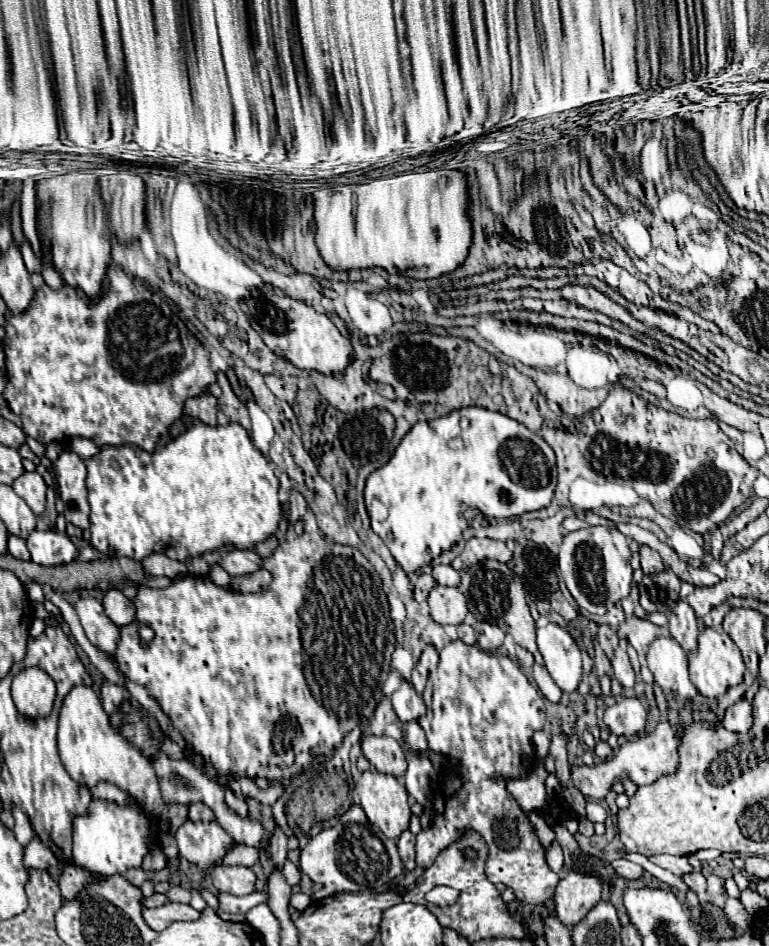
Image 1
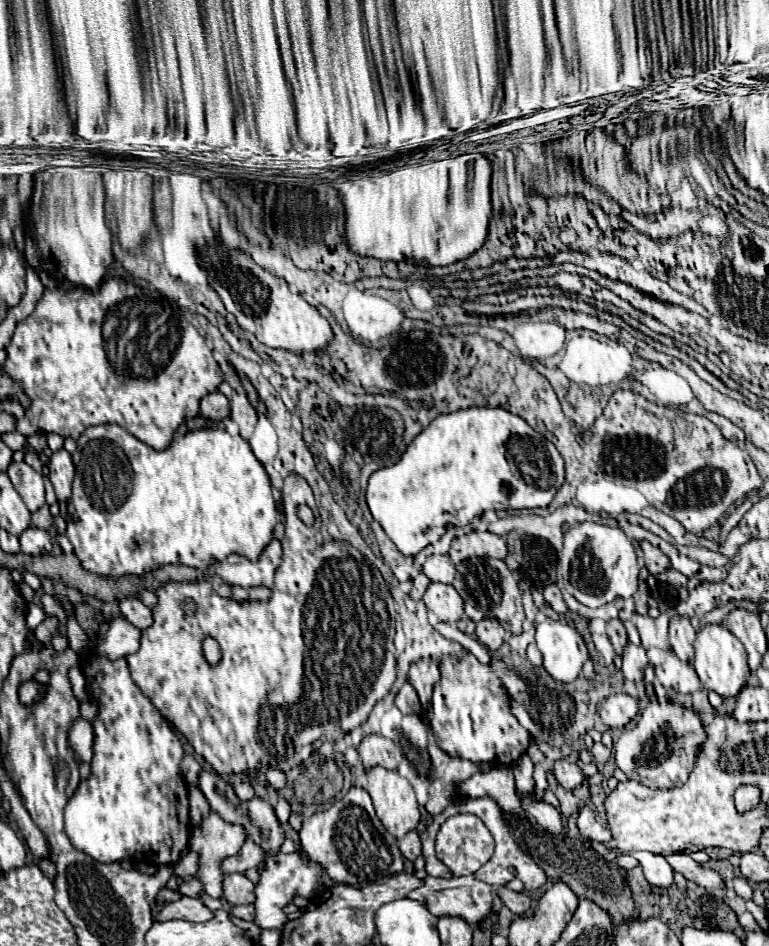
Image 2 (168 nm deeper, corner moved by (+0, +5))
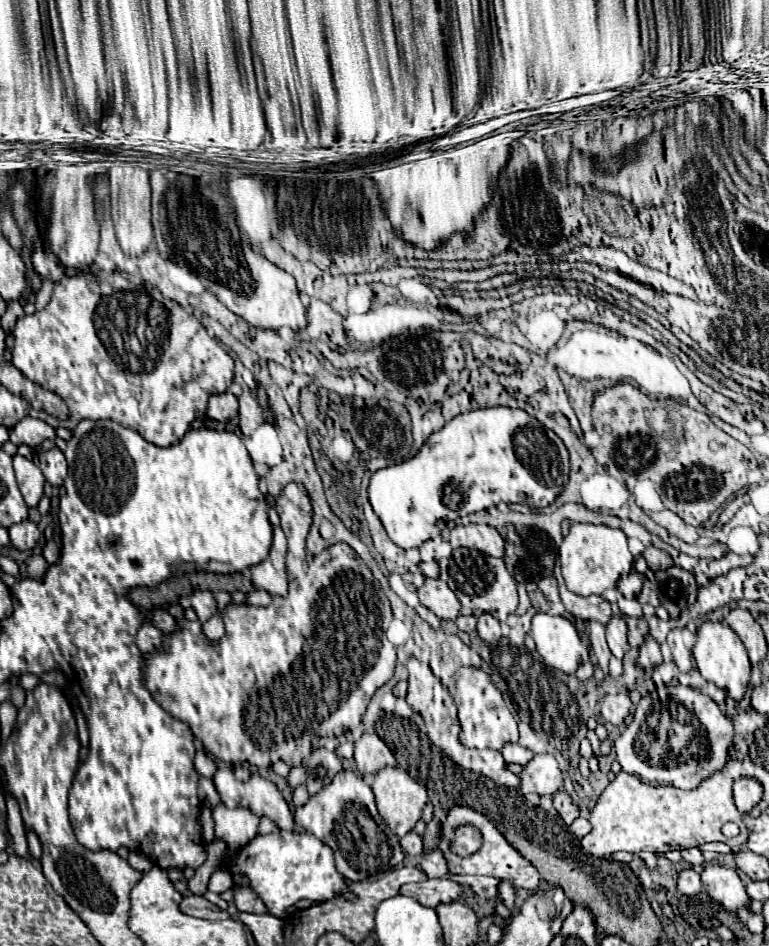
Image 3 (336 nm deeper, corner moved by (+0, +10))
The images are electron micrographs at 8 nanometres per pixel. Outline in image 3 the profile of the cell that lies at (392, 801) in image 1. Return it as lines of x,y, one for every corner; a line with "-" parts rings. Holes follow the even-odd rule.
384,767
380,773
376,773
372,791
376,795
376,805
378,805
382,819
388,823
392,833
398,837
404,837
408,831
414,829
414,825
422,817
422,811
428,803
426,787
418,785
404,769
398,769
398,767

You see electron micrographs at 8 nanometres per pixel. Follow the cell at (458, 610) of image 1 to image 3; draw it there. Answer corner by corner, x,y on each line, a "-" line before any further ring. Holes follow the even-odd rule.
426,579
418,589
418,599
424,607
436,613
440,619
454,621
460,615
460,601
452,589
440,579

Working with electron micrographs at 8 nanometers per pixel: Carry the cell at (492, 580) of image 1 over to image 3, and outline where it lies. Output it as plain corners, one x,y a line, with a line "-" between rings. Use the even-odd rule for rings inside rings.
458,547
452,551
452,557
440,563
440,573
448,587
456,593
456,597
462,603
460,613
462,615
474,615
480,617
482,613
490,613
496,617
500,623
506,621
510,613
516,611
518,607
518,593
516,593
516,583
512,575
506,571
504,561
484,555
476,549
466,549

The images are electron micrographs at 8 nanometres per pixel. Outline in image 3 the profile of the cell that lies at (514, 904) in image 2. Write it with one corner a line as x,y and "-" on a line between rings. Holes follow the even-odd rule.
448,873
448,879
460,883
460,885
468,885
478,897
484,897
484,899
492,899
492,897
498,897
498,879
494,877
474,877
474,875
452,875

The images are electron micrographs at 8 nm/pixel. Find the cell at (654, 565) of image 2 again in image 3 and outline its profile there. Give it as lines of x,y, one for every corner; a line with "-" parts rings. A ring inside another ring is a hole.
648,547
644,551
644,559
652,571
664,571
664,569
674,565
672,557
668,553
664,553
662,549
656,549
656,547

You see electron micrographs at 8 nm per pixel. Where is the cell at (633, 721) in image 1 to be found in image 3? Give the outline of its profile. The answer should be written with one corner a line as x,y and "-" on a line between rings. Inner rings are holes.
620,691
620,693
614,693
614,695
606,695
602,699
602,719
606,723
612,723
612,725
620,725
624,723
626,715
630,713
630,697
626,691

